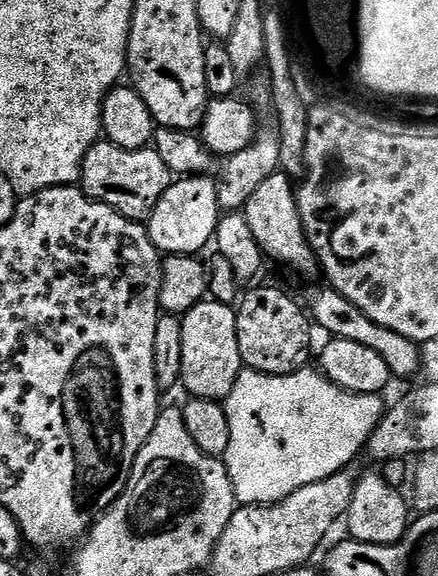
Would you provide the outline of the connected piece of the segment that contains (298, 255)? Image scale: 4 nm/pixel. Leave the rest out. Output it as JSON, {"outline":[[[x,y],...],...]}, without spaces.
{"outline":[[[277,171],[270,175],[270,179],[266,179],[266,183],[260,184],[258,191],[254,191],[250,203],[246,203],[242,212],[246,223],[250,223],[250,231],[254,231],[254,239],[260,244],[265,258],[277,257],[278,260],[285,261],[304,273],[317,272],[316,252],[312,250],[312,244],[302,227],[294,181],[287,173]]]}

